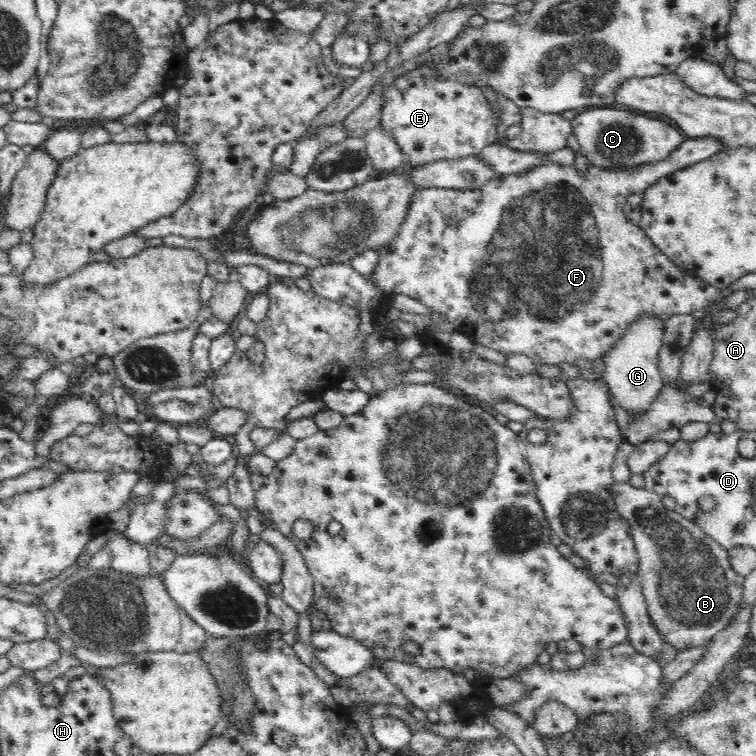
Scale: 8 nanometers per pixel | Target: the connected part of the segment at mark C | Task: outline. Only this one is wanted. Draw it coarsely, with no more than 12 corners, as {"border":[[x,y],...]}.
{"border":[[616,108],[571,124],[579,152],[612,172],[662,162],[674,126]]}

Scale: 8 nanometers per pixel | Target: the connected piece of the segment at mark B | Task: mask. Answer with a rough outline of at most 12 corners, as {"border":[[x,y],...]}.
{"border":[[608,493],[634,543],[651,625],[706,645],[745,577],[661,494]]}

